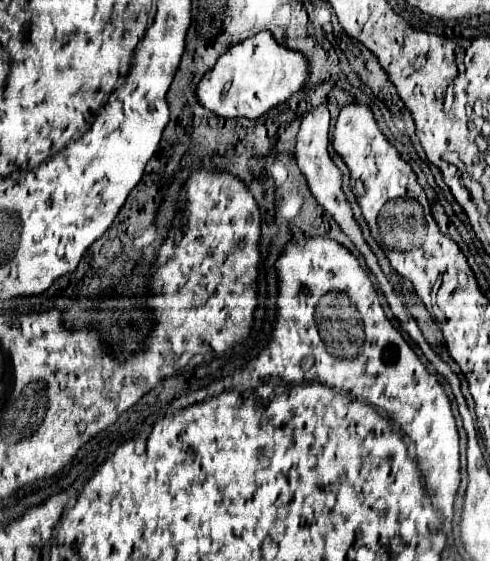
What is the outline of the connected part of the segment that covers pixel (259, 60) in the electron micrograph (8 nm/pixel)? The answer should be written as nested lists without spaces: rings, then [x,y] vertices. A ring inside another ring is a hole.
[[[260,32],[236,46],[232,46],[228,52],[222,54],[222,58],[216,60],[216,64],[212,68],[206,70],[206,74],[202,76],[202,80],[198,82],[196,88],[196,98],[202,106],[206,106],[210,112],[214,112],[216,116],[222,118],[250,118],[256,120],[262,114],[266,114],[270,108],[286,102],[292,94],[296,94],[304,82],[308,78],[308,62],[302,54],[288,50],[286,46],[278,44],[270,32]]]

